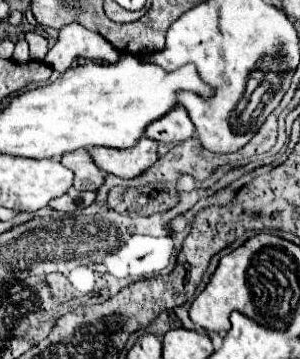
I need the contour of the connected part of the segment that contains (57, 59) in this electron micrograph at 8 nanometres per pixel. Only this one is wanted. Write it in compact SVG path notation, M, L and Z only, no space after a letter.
M68 24L60 30L56 44L48 50L44 62L58 72L66 72L74 60L104 60L116 64L122 58L122 52L112 48L104 36L84 28L82 24Z

